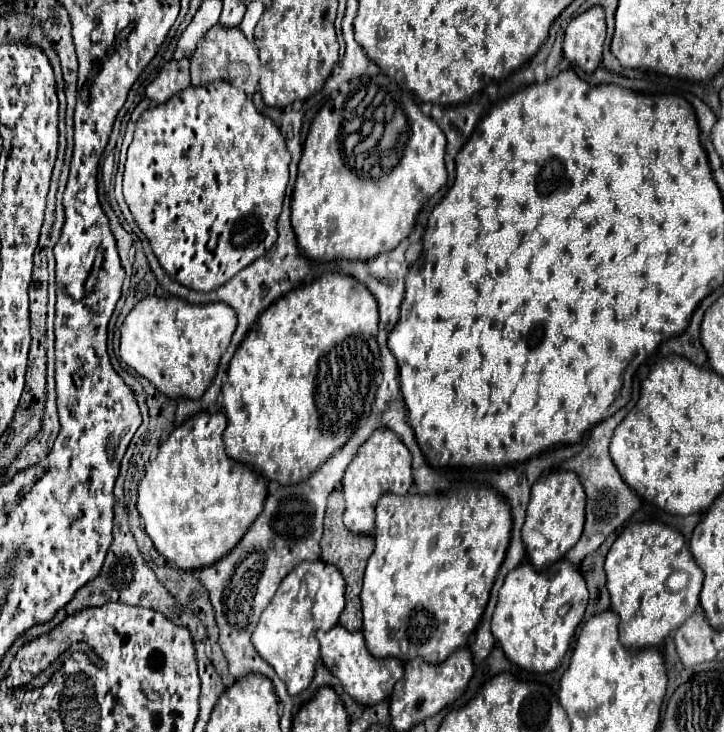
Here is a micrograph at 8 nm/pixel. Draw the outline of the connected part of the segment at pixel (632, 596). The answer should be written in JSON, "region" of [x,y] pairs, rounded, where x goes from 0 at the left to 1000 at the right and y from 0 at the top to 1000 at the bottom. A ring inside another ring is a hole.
{"region":[[[872,714],[863,720],[841,750],[836,780],[844,832],[858,843],[855,873],[866,887],[913,884],[965,829],[971,777],[957,764],[943,731],[916,714]]]}

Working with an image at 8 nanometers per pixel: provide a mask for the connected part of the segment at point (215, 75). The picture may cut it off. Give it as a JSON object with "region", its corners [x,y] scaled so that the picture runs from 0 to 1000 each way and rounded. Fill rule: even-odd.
{"region":[[[297,34],[272,61],[272,70],[264,78],[264,113],[283,116],[294,111],[316,111],[325,119],[336,122],[341,130],[349,130],[358,111],[358,78],[352,61],[336,48],[330,37],[314,40]]]}

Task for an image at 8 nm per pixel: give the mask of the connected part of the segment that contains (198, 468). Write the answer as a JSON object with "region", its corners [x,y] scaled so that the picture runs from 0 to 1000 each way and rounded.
{"region":[[[278,561],[247,581],[228,605],[222,605],[214,627],[206,630],[200,652],[192,657],[192,701],[198,706],[200,728],[211,736],[217,753],[231,769],[244,777],[280,777],[294,772],[300,764],[314,758],[341,728],[347,714],[363,695],[369,679],[369,660],[363,649],[352,641],[336,638],[311,619],[308,589],[314,583],[314,570],[308,564]]]}

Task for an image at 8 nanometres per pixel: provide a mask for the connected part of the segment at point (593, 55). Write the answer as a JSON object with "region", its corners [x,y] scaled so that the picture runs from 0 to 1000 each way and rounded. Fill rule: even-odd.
{"region":[[[816,10],[797,20],[780,40],[778,78],[800,89],[808,100],[819,100],[830,86],[836,56],[836,18],[833,10]]]}

